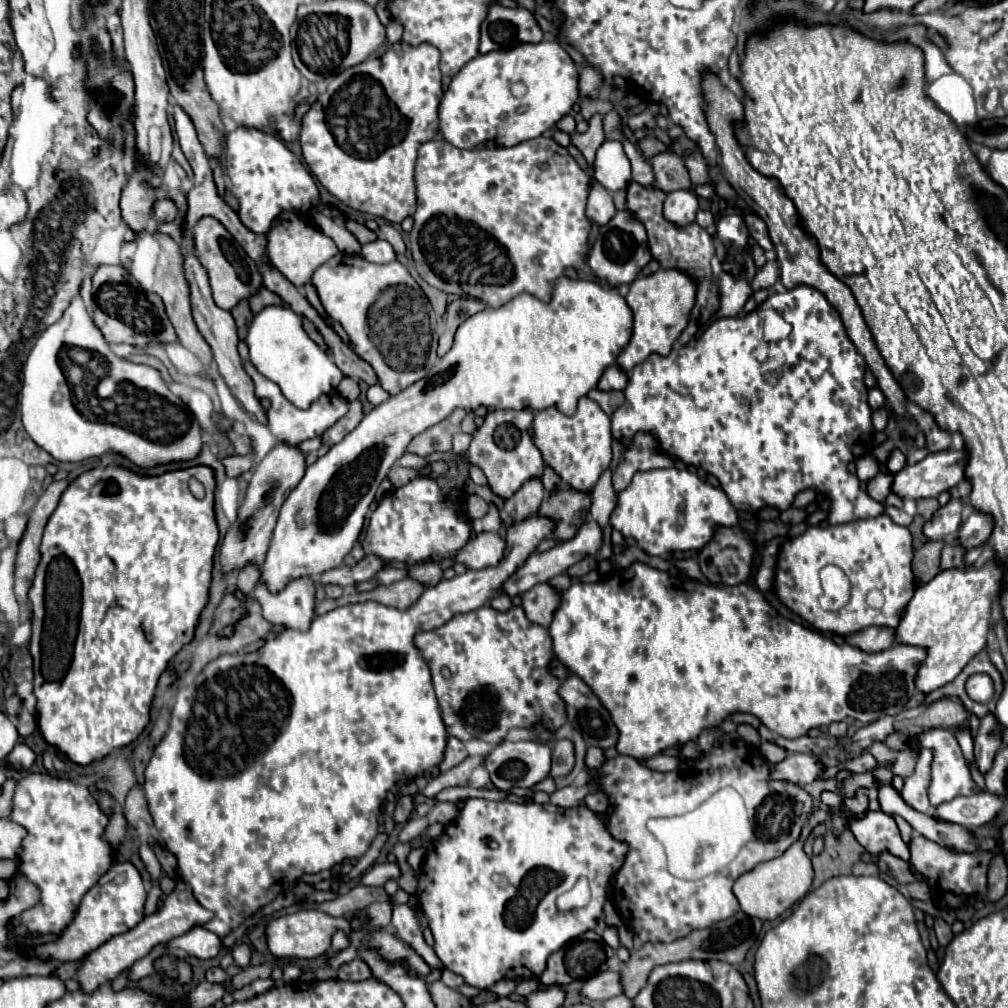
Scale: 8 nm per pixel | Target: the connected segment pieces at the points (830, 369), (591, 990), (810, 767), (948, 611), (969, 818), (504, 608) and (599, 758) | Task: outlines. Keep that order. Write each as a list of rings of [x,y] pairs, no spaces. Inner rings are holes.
[[[810,286],[772,294],[762,306],[762,310],[776,310],[792,326],[792,334],[786,340],[764,342],[762,318],[754,310],[744,318],[716,320],[694,346],[674,348],[668,356],[652,354],[628,376],[626,400],[612,414],[614,440],[630,440],[638,432],[652,434],[670,456],[678,456],[684,464],[714,474],[732,506],[740,512],[756,512],[764,506],[786,510],[798,492],[814,488],[830,498],[830,524],[846,524],[882,514],[884,506],[872,500],[860,488],[858,478],[848,472],[850,462],[872,450],[874,428],[864,384],[866,360],[850,342],[840,314]]]
[[[616,955],[609,958],[608,970],[590,978],[590,980],[586,980],[580,988],[580,994],[588,1000],[606,1000],[606,998],[622,994],[620,976],[618,976],[619,966],[620,960]]]
[[[788,754],[782,762],[770,766],[770,778],[794,782],[798,786],[810,784],[820,774],[822,774],[822,766],[816,762],[814,754]]]
[[[990,560],[982,568],[944,570],[928,584],[916,588],[896,626],[894,642],[920,646],[928,652],[926,660],[918,664],[918,674],[914,678],[918,692],[930,694],[952,682],[970,658],[986,646],[990,632],[990,602],[1000,594],[1002,576],[1004,568]]]
[[[978,792],[972,796],[958,796],[950,802],[944,802],[942,806],[936,806],[932,818],[936,818],[938,822],[960,824],[964,828],[976,828],[990,822],[996,812],[1002,810],[1002,806],[1002,798],[990,792]]]
[[[500,594],[500,596],[494,596],[494,598],[490,600],[490,606],[492,606],[494,610],[498,610],[498,612],[508,612],[508,610],[512,608],[512,600],[510,600],[506,594]]]
[[[588,748],[586,752],[586,766],[588,768],[600,768],[604,764],[604,752],[598,750],[598,748]]]

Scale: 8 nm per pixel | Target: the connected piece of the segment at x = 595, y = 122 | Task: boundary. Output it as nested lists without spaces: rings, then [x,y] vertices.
[[[594,114],[590,118],[590,128],[584,132],[584,134],[578,134],[578,132],[572,132],[570,138],[572,138],[572,144],[582,152],[582,156],[586,158],[586,162],[592,166],[594,164],[594,158],[596,158],[596,150],[600,148],[600,144],[606,140],[604,136],[604,122],[602,122],[602,114]]]

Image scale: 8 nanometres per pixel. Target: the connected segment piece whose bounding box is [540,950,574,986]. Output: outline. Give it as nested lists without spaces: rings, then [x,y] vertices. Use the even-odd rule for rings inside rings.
[[[562,950],[554,952],[554,954],[548,958],[548,966],[546,966],[544,974],[540,976],[540,982],[542,982],[544,986],[554,986],[554,984],[564,986],[564,984],[574,982],[574,978],[572,978],[572,976],[568,974],[568,970],[566,970],[566,962],[564,962],[564,952],[562,952]]]

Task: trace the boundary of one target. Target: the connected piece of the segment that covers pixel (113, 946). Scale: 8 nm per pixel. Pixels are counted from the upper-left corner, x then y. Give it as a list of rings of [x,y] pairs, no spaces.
[[[178,880],[174,892],[172,892],[170,896],[166,896],[166,900],[162,902],[162,908],[160,908],[158,912],[154,912],[154,914],[150,914],[150,916],[144,916],[144,920],[142,920],[138,926],[134,926],[132,930],[128,930],[128,932],[124,932],[124,934],[120,934],[120,936],[114,936],[110,942],[102,944],[100,948],[96,948],[94,952],[90,952],[90,954],[84,958],[84,966],[78,970],[78,982],[80,982],[82,990],[84,990],[84,992],[92,992],[92,990],[96,990],[100,984],[112,982],[124,968],[130,968],[136,960],[144,958],[156,944],[168,942],[168,940],[172,940],[172,938],[176,938],[176,936],[182,936],[182,934],[186,934],[190,928],[208,922],[212,916],[214,916],[214,914],[212,914],[210,910],[202,908],[202,906],[196,902],[190,886],[188,886],[186,882],[182,882],[182,880]]]

